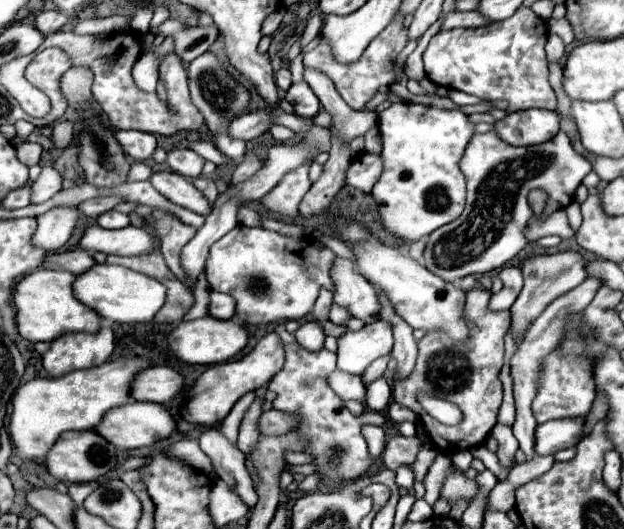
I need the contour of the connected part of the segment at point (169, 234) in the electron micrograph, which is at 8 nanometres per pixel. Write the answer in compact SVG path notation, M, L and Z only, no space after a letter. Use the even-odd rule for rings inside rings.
M154 210L152 218L156 220L156 228L162 238L160 250L162 250L162 256L166 260L168 268L172 270L172 274L178 280L182 280L186 284L186 276L182 274L182 264L180 264L180 250L186 244L186 238L192 238L196 234L196 230L178 222L176 218L172 218L170 214L166 214L162 210Z

